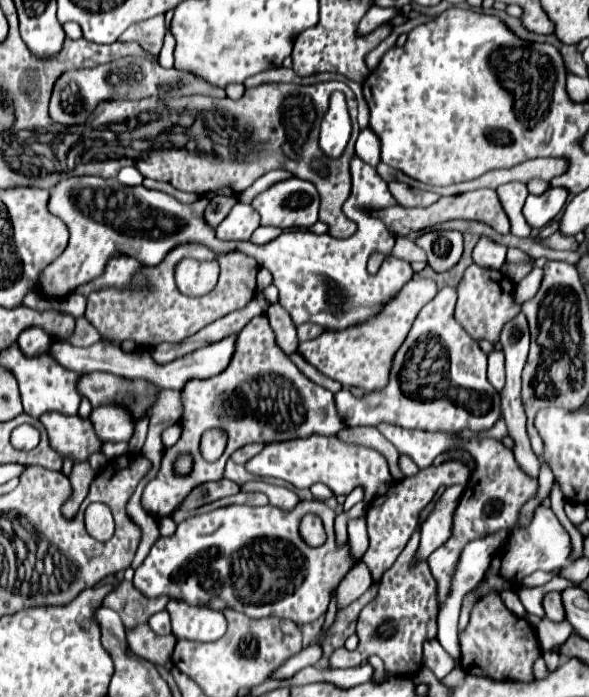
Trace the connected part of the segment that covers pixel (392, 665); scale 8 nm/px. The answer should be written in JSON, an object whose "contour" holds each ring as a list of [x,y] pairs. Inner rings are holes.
{"contour":[[[419,531],[413,533],[391,569],[379,581],[377,597],[361,611],[357,623],[359,645],[355,651],[333,651],[329,667],[357,667],[367,657],[377,655],[385,663],[385,671],[395,677],[413,677],[421,669],[421,651],[429,635],[437,635],[437,581],[427,561],[417,559]]]}

